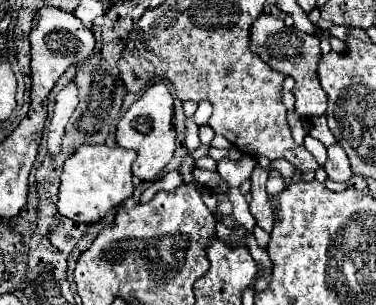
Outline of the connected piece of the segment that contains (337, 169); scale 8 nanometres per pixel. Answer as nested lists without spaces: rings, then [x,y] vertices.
[[[338,143],[328,147],[328,161],[324,165],[324,171],[328,179],[340,181],[340,183],[346,183],[352,177],[352,169],[346,159],[346,153],[342,151],[342,147],[338,147]]]

